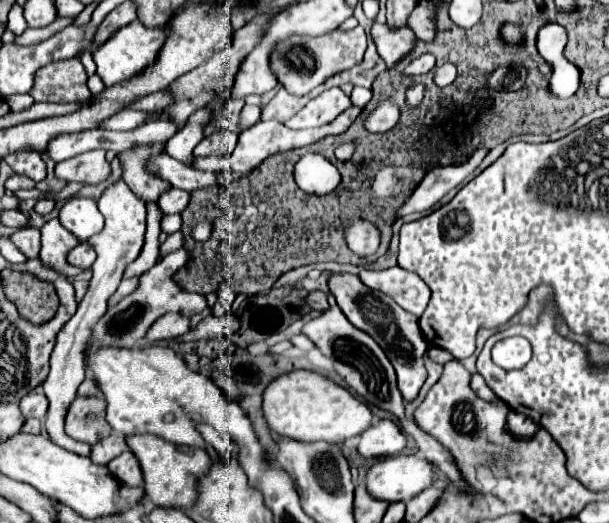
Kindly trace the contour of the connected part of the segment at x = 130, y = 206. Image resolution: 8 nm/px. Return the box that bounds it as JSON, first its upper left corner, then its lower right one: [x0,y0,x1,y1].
[42,181,146,457]

